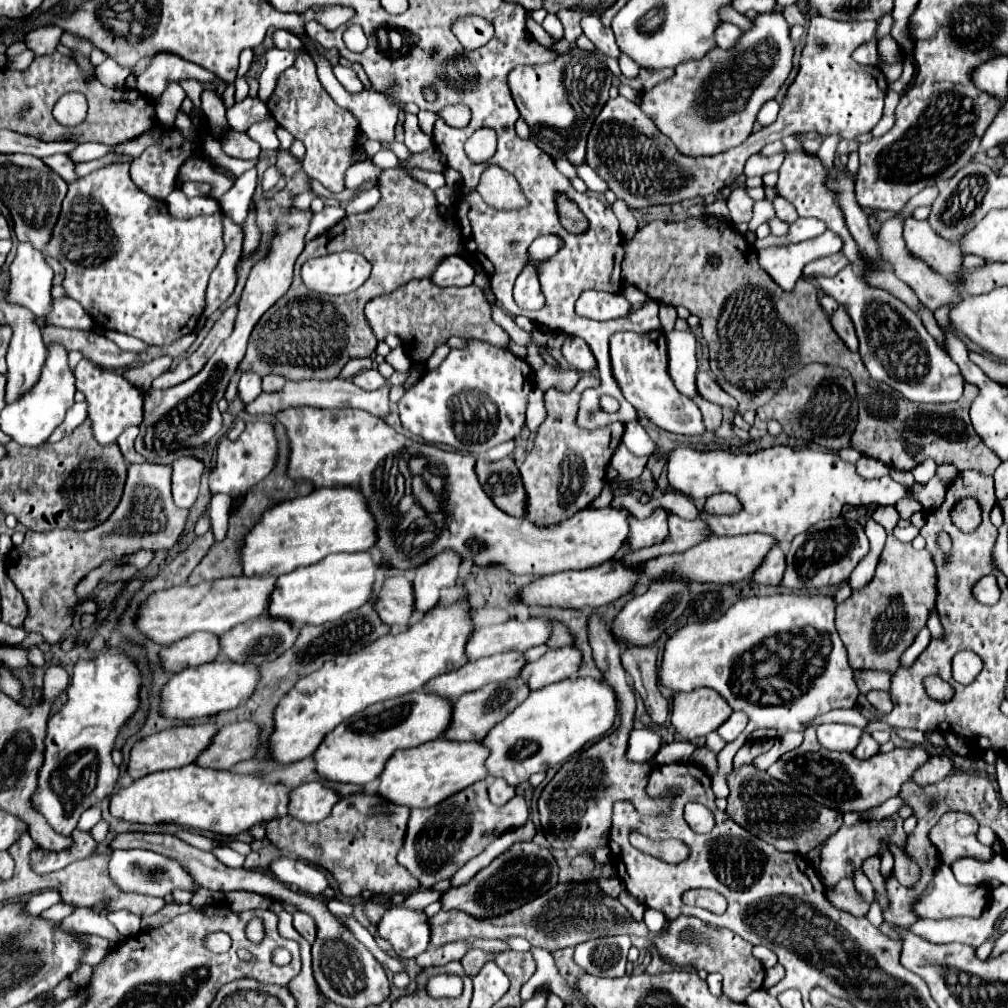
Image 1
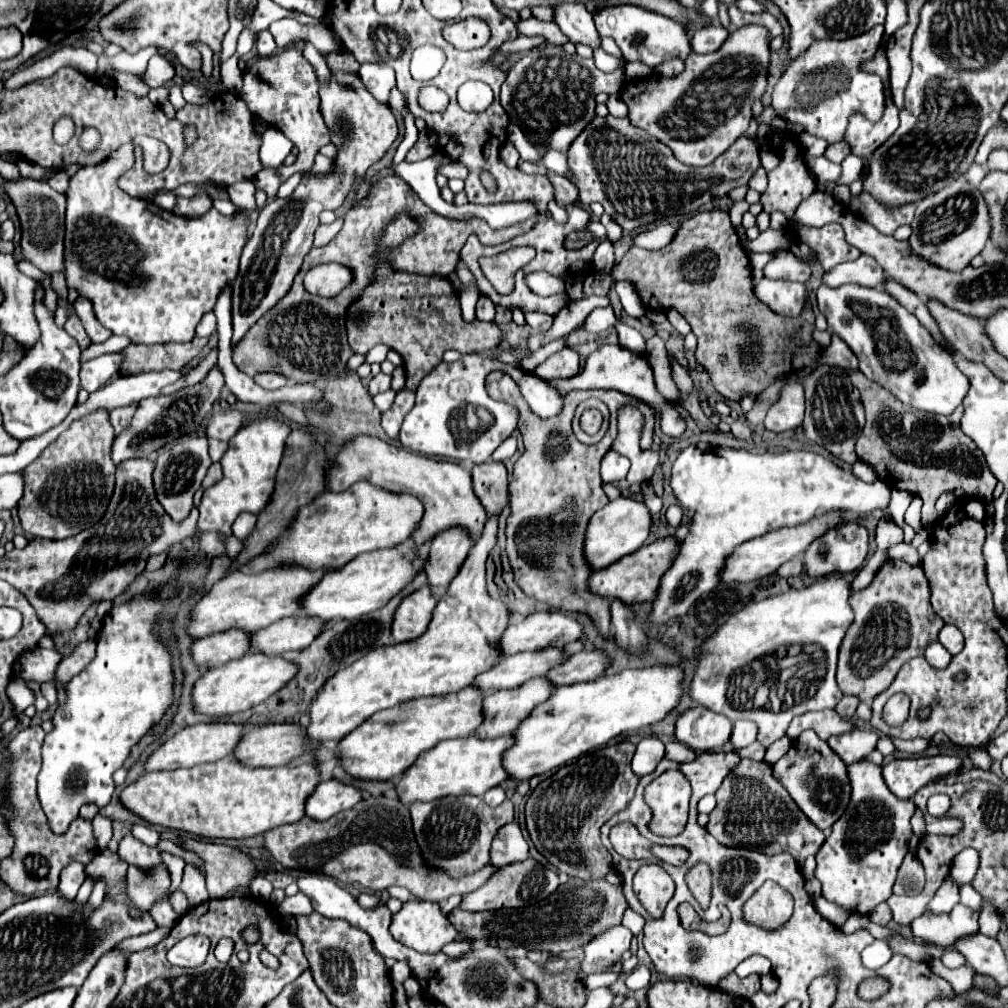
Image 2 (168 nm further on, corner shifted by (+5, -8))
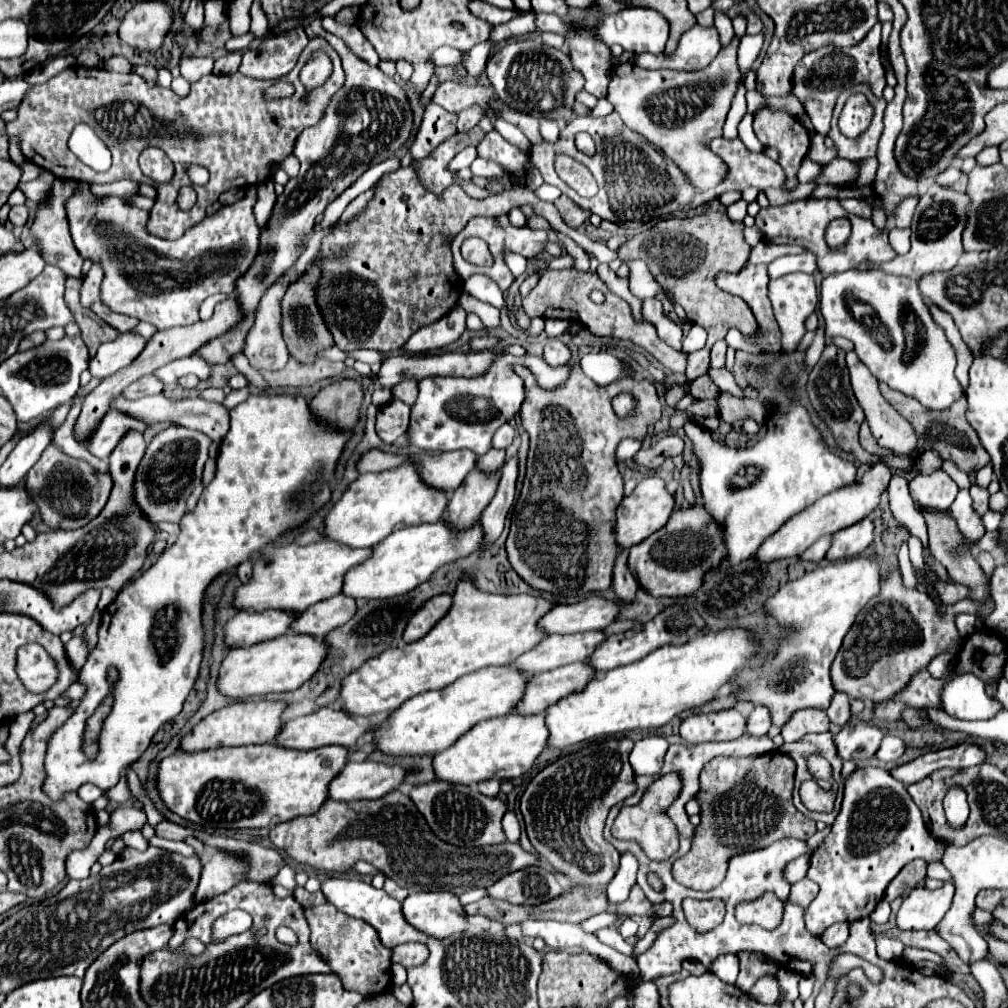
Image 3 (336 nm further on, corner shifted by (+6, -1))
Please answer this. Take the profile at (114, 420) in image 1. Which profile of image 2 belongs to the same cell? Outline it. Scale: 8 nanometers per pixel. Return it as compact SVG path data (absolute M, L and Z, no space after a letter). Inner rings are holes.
M110 353L110 355L100 355L96 359L82 363L82 367L80 367L80 387L86 389L88 393L98 391L110 379L110 373L116 373L116 367L118 367L120 361L122 361L122 355Z

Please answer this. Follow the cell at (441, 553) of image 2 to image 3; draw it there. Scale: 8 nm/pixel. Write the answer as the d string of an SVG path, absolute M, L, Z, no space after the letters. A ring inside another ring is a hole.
M475 468L469 476L461 482L461 486L453 492L443 520L449 522L457 530L469 528L473 522L479 520L481 512L493 498L497 484L501 478L501 470L497 472L483 472Z

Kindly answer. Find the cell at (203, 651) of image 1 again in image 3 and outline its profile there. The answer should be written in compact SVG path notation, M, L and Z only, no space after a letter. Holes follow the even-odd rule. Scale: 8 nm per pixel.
M273 608L263 612L243 610L227 622L225 644L229 648L239 648L253 642L277 638L291 628L293 616L295 616L293 612L283 612Z

